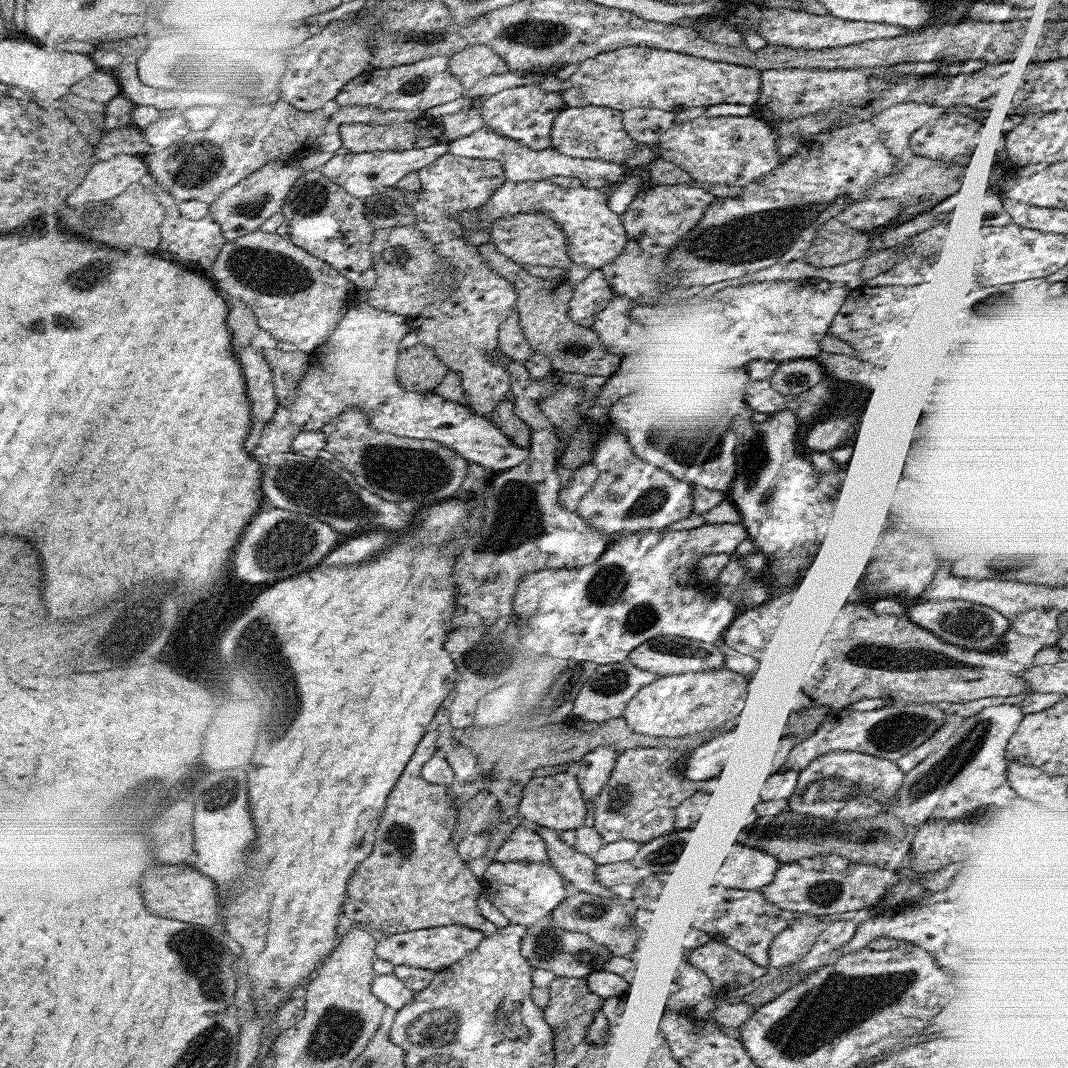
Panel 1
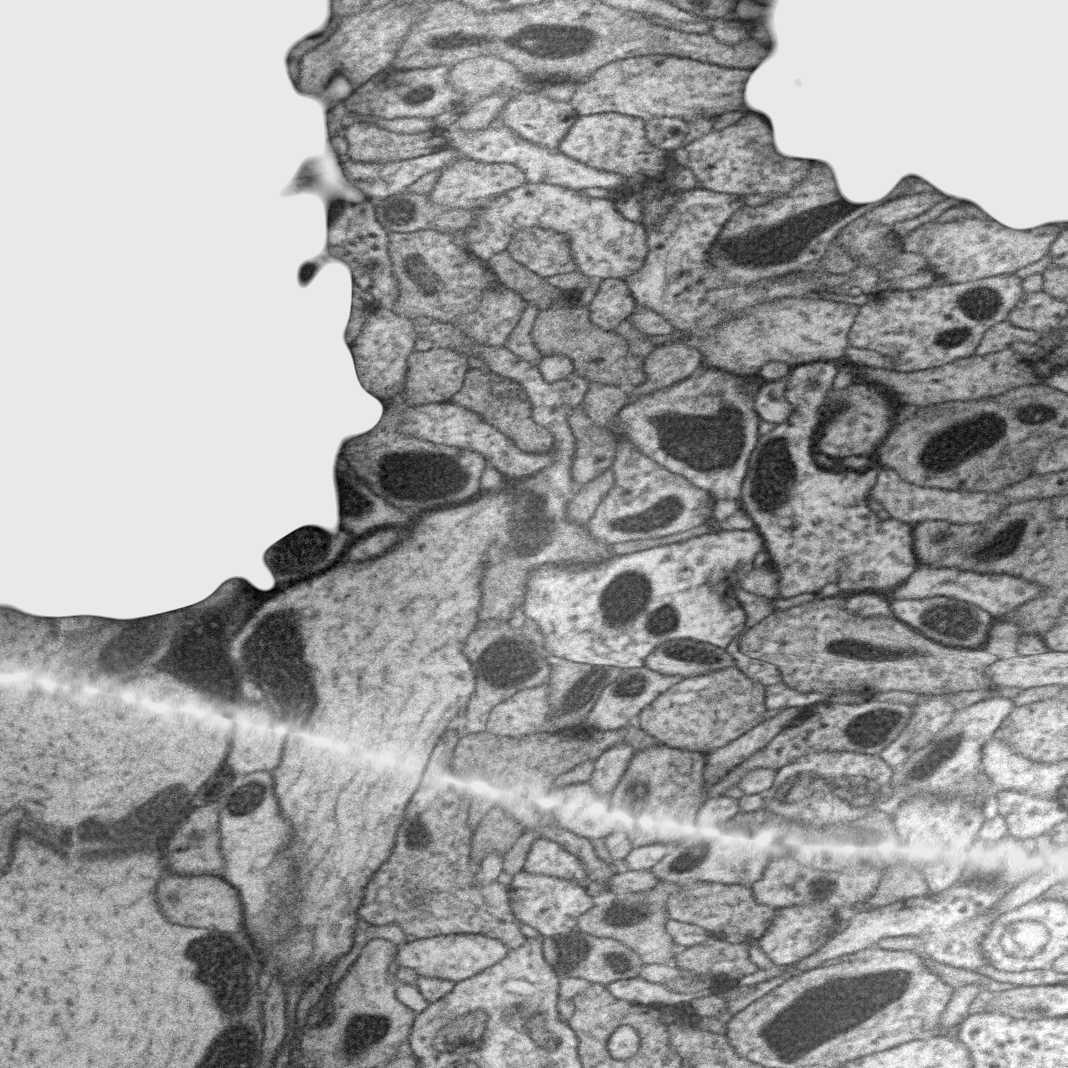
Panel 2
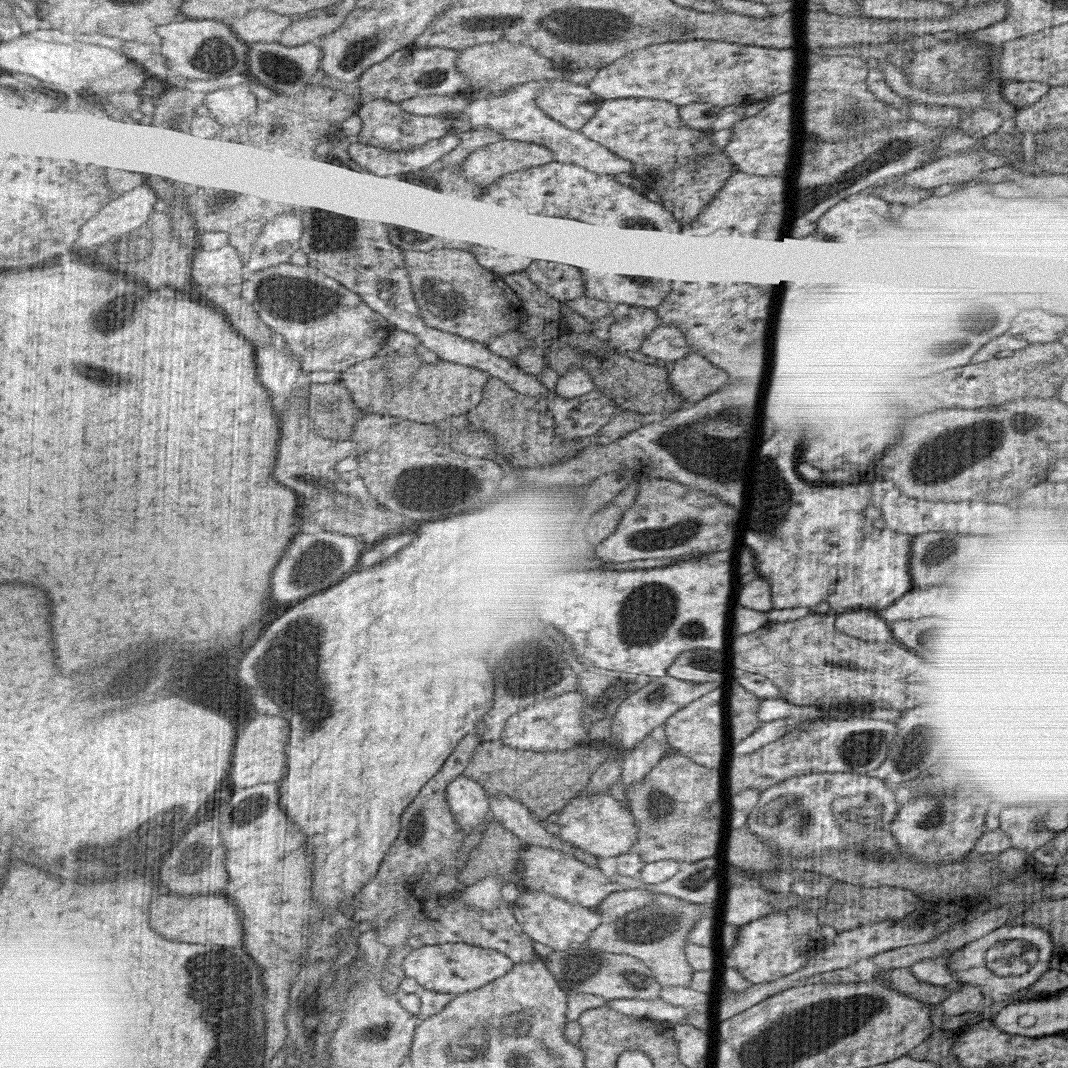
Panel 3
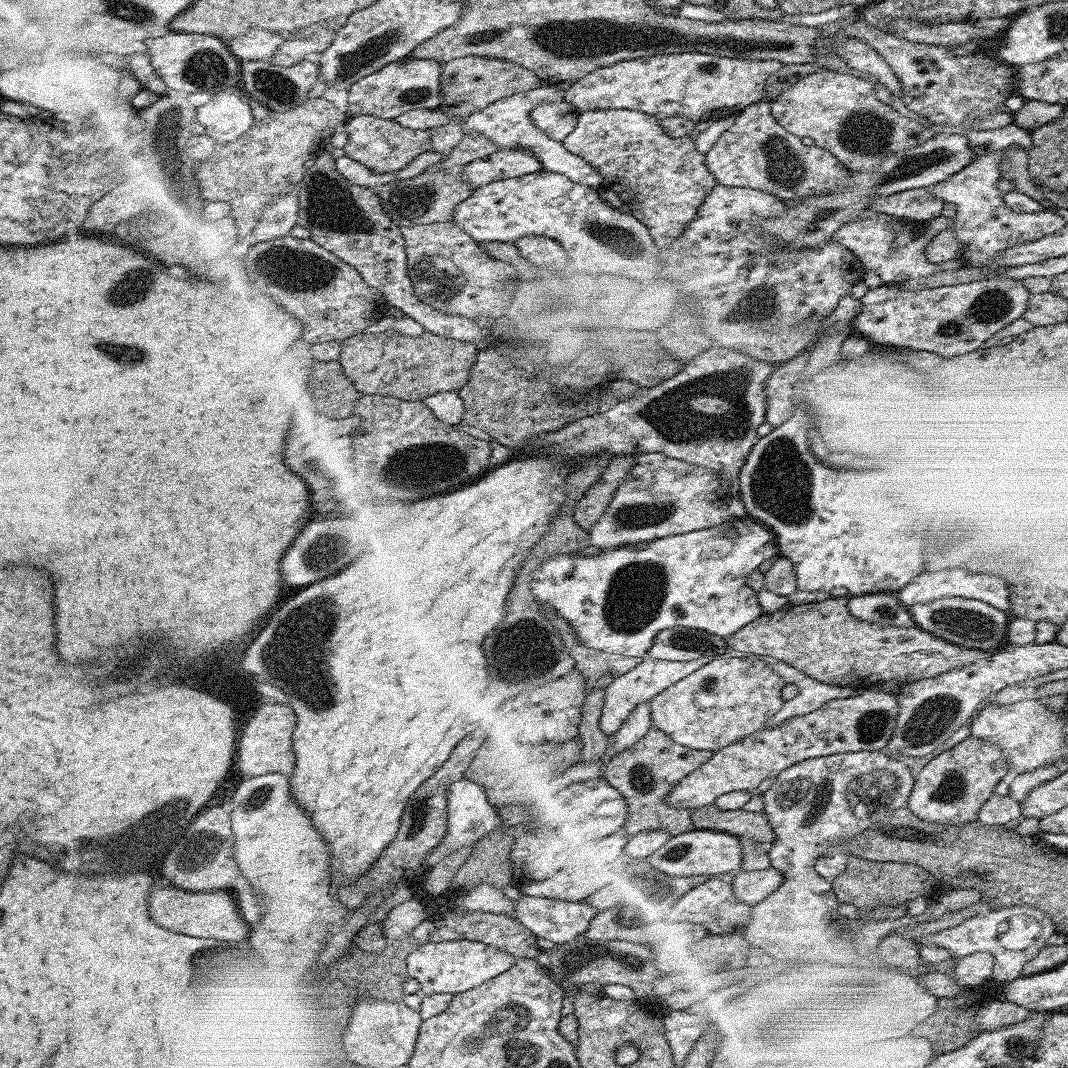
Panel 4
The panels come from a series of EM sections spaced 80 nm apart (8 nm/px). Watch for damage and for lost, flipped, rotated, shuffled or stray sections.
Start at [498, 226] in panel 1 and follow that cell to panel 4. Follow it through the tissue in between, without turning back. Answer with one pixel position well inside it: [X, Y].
[545, 253]

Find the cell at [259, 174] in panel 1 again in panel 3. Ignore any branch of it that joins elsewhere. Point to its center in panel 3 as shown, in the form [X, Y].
[280, 240]

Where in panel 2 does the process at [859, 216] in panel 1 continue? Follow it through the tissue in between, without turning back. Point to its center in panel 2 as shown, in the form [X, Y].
[907, 207]

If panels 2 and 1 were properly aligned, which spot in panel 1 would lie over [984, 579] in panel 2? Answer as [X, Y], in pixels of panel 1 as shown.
[1008, 587]

